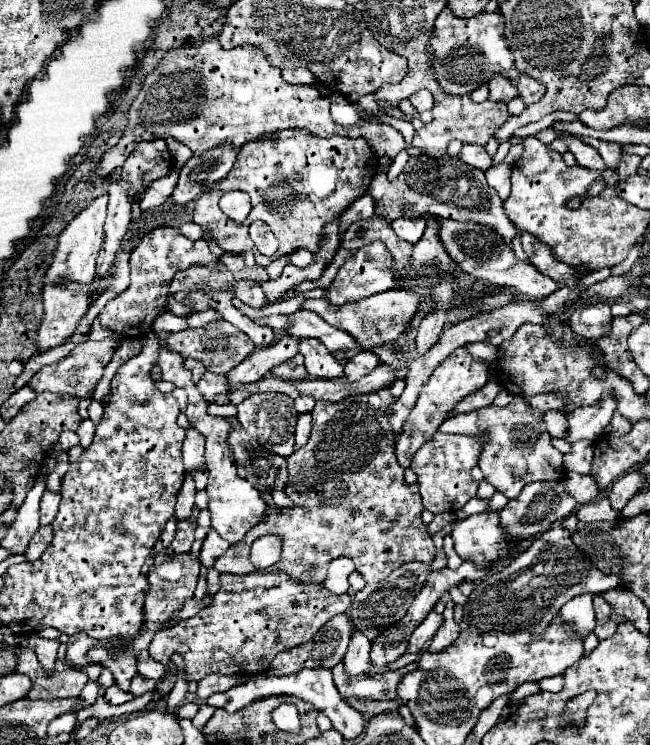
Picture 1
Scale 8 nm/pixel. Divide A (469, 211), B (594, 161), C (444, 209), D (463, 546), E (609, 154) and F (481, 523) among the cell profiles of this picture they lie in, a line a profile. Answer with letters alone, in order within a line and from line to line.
A C
B
D F
E

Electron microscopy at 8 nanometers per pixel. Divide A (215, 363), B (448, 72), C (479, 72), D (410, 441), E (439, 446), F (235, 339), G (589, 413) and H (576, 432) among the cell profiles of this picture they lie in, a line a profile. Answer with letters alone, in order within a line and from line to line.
A F
B C
D
E
G H

